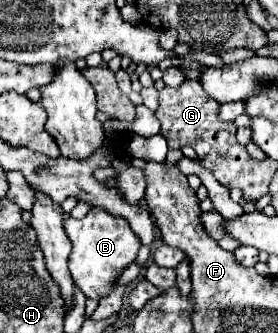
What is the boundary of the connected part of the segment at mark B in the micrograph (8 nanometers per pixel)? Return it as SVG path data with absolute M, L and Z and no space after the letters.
M92 208L84 218L66 218L64 222L66 234L72 240L72 254L70 254L70 272L74 278L74 284L94 300L102 300L110 294L112 282L116 276L136 258L142 242L138 240L138 234L126 224L126 220L118 216L110 216L104 208Z

